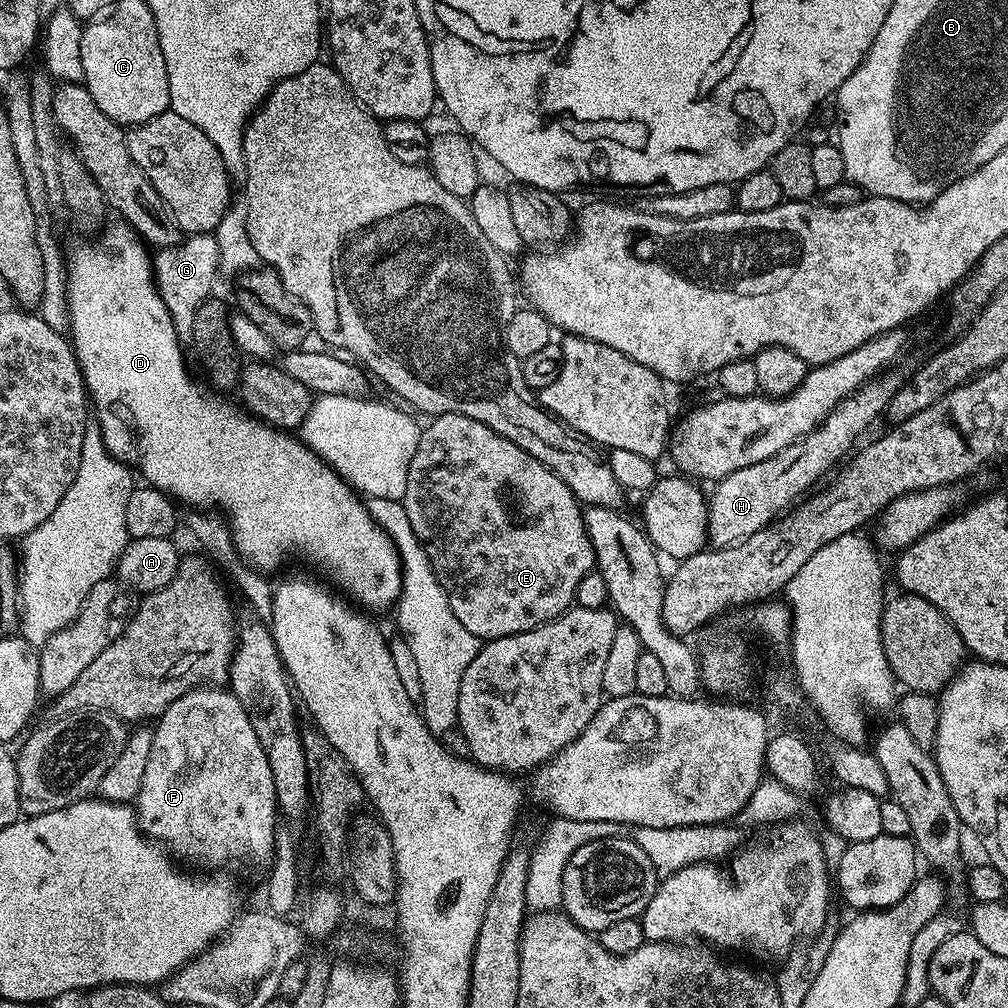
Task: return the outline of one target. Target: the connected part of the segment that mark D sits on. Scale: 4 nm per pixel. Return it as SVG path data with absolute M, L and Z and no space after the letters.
M116 222L112 232L104 232L97 240L89 244L80 244L70 252L67 261L68 270L68 318L70 321L70 343L76 352L76 361L84 375L84 386L90 397L91 407L94 409L94 420L100 429L104 445L114 458L118 458L129 468L140 472L145 476L147 483L153 488L168 493L173 501L184 506L191 506L197 510L219 510L221 513L232 515L230 517L230 529L232 541L236 550L243 559L249 562L255 569L264 574L271 574L287 556L297 552L305 556L312 564L317 564L322 571L328 572L333 580L331 583L349 601L355 602L361 609L369 613L384 612L393 607L400 599L400 589L404 587L404 569L400 567L400 555L394 546L394 542L383 528L379 528L374 518L368 513L367 503L358 495L355 488L343 480L333 468L324 461L313 448L308 447L303 439L294 437L284 430L277 430L273 425L249 414L243 407L231 404L228 400L219 400L217 393L212 390L203 392L198 385L192 381L188 373L188 364L184 361L184 352L180 349L181 333L177 332L174 322L170 318L170 310L166 310L166 302L162 302L160 290L154 279L154 260L146 247L145 241L141 240L135 228L127 223Z

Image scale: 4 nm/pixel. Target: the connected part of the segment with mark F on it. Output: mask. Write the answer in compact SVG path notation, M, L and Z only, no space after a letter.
M227 687L191 688L158 717L152 733L150 762L146 762L146 774L142 777L142 790L138 790L134 801L134 811L145 836L163 842L177 857L209 864L212 867L209 869L216 870L219 864L228 864L231 860L249 860L263 866L272 860L278 805L270 762L266 750L262 750L262 742L258 742L258 734L254 734L254 726L250 726L242 702Z

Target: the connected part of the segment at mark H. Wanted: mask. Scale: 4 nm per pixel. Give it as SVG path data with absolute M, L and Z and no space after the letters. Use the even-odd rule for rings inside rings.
M889 370L869 380L838 406L834 406L823 424L807 432L801 440L795 440L770 458L762 458L762 462L754 462L754 466L742 466L742 470L734 470L734 474L726 474L715 481L713 488L716 489L708 496L707 543L713 548L725 548L742 542L750 538L750 534L758 534L758 530L772 523L785 510L791 509L809 491L807 488L811 484L819 485L819 480L832 467L837 467L836 460L843 461L844 452L853 451L852 443L879 416L883 417L887 413L888 403L901 383L902 376L896 370Z

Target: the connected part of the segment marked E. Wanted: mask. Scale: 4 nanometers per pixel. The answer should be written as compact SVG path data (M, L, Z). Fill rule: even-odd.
M442 414L431 421L432 425L425 427L420 433L418 450L414 450L414 458L410 458L410 470L406 474L406 494L403 506L406 518L410 518L410 526L414 526L414 534L418 542L424 545L426 554L436 572L436 579L440 587L448 595L450 610L454 610L454 618L466 626L481 642L506 638L510 634L522 634L526 630L534 630L554 618L558 618L569 608L573 607L578 582L586 578L586 574L596 566L596 552L592 549L590 538L586 534L584 525L584 511L576 495L538 458L526 454L514 442L502 438L490 426L482 426L482 422L474 422L474 418L466 418L466 414Z

